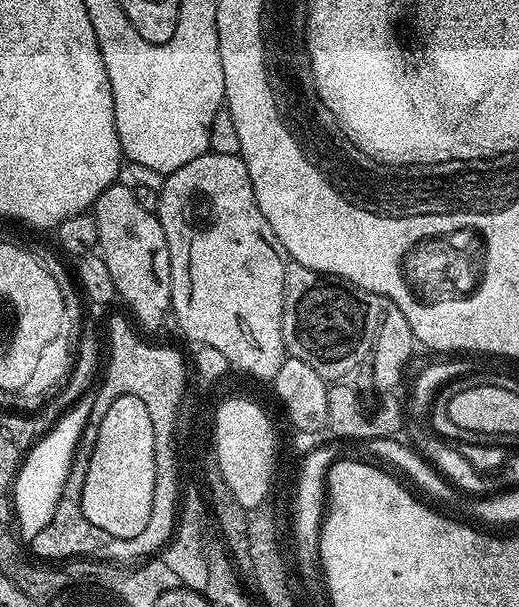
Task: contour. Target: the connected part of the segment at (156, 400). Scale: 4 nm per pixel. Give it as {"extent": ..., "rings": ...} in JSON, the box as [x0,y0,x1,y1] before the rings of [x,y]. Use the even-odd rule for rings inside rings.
{"extent":[82,319,186,459],"rings":[[[112,319],[108,323],[108,339],[112,342],[112,352],[108,355],[108,368],[104,371],[104,380],[98,384],[97,401],[94,403],[90,419],[82,429],[83,443],[94,445],[98,437],[98,425],[104,416],[104,410],[118,397],[129,395],[138,397],[142,405],[146,405],[146,413],[150,413],[154,425],[154,451],[162,453],[156,459],[170,459],[172,451],[168,451],[168,439],[172,439],[172,411],[176,411],[176,395],[186,395],[184,385],[184,359],[172,347],[155,347],[152,343],[143,343],[128,328],[129,320]]]}

